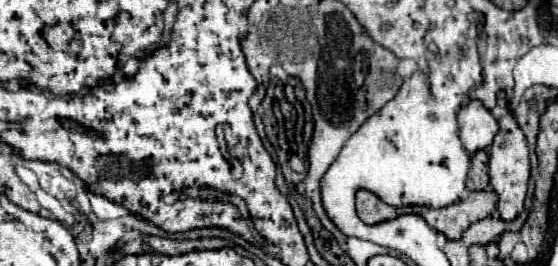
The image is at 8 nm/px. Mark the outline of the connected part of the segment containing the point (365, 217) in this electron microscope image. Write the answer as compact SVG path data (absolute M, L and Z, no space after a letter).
M358 191L356 207L358 207L358 217L368 225L378 225L382 219L384 221L396 219L402 213L402 209L396 209L396 207L390 207L390 205L382 203L370 191Z

